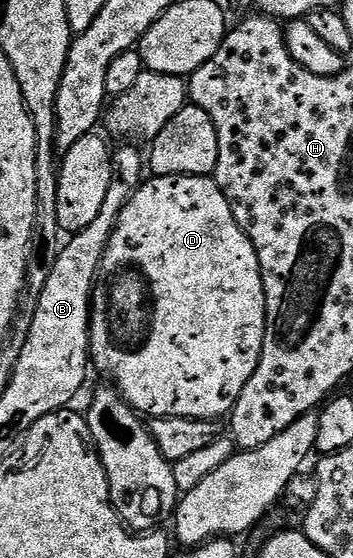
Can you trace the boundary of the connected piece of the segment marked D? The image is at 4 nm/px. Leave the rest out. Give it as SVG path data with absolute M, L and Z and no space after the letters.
M152 176L149 179L149 182L148 179L141 181L140 187L122 208L99 264L93 295L92 324L88 328L90 362L112 381L109 383L114 384L129 406L141 416L149 419L182 416L220 420L231 415L238 396L242 396L242 388L246 388L246 380L254 376L254 368L258 368L258 360L262 356L262 344L266 336L266 296L258 252L246 232L242 232L238 220L234 220L234 212L230 212L230 204L226 196L222 196L215 177Z

